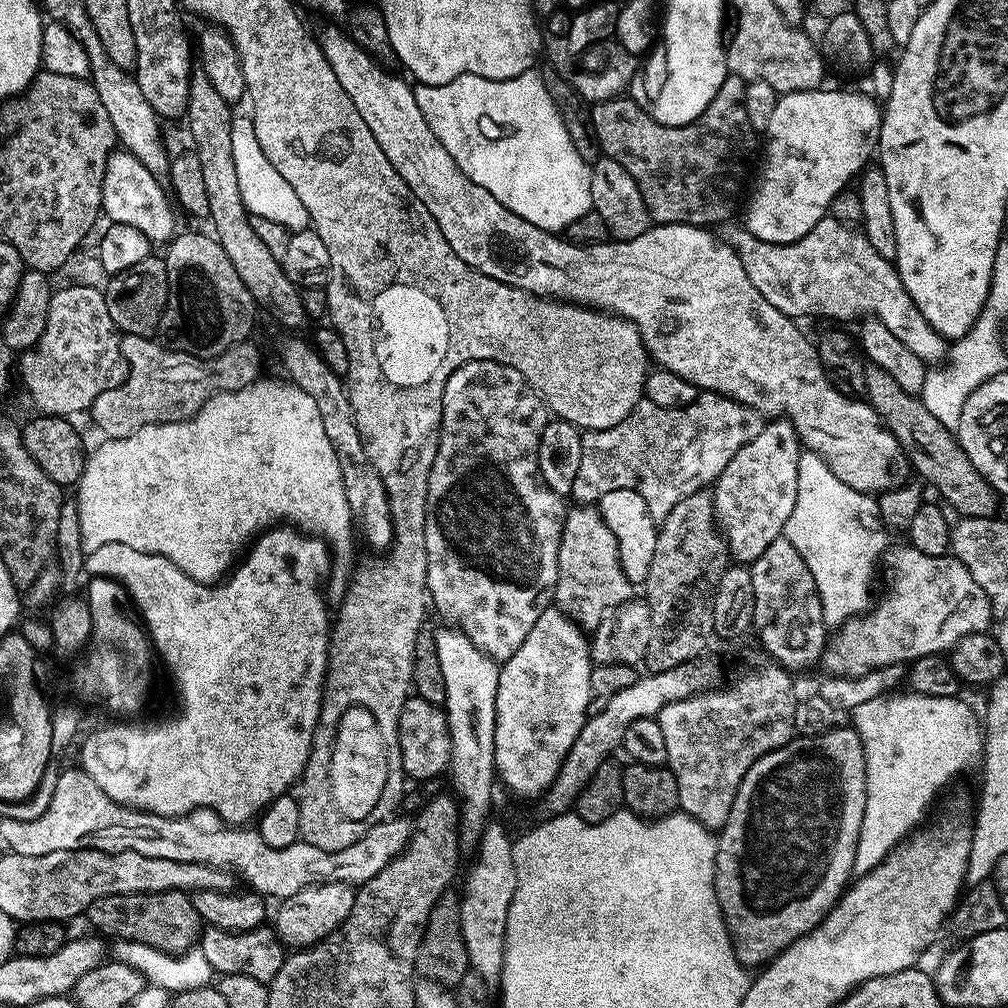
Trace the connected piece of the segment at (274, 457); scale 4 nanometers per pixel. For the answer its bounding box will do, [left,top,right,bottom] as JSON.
[74,378,349,580]

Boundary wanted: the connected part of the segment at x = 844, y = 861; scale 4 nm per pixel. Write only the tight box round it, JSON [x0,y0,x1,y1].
[716,726,866,969]

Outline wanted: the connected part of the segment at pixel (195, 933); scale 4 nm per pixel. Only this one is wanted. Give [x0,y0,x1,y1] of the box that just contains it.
[90,892,202,953]

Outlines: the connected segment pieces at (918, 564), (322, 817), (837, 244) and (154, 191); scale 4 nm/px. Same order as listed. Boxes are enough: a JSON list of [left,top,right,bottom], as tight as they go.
[[831,542,994,678],[294,749,406,852],[730,214,945,366],[102,150,177,246]]

